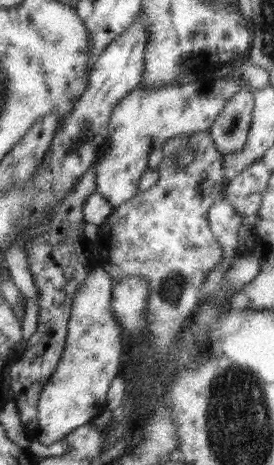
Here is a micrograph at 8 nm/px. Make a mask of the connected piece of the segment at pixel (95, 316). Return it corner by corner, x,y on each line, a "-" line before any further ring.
97,264
75,295
64,352
38,399
38,422
31,437
39,444
48,446
64,440
72,430
76,431
107,410
106,396
120,370
124,342
123,329
112,309
113,284
108,273

